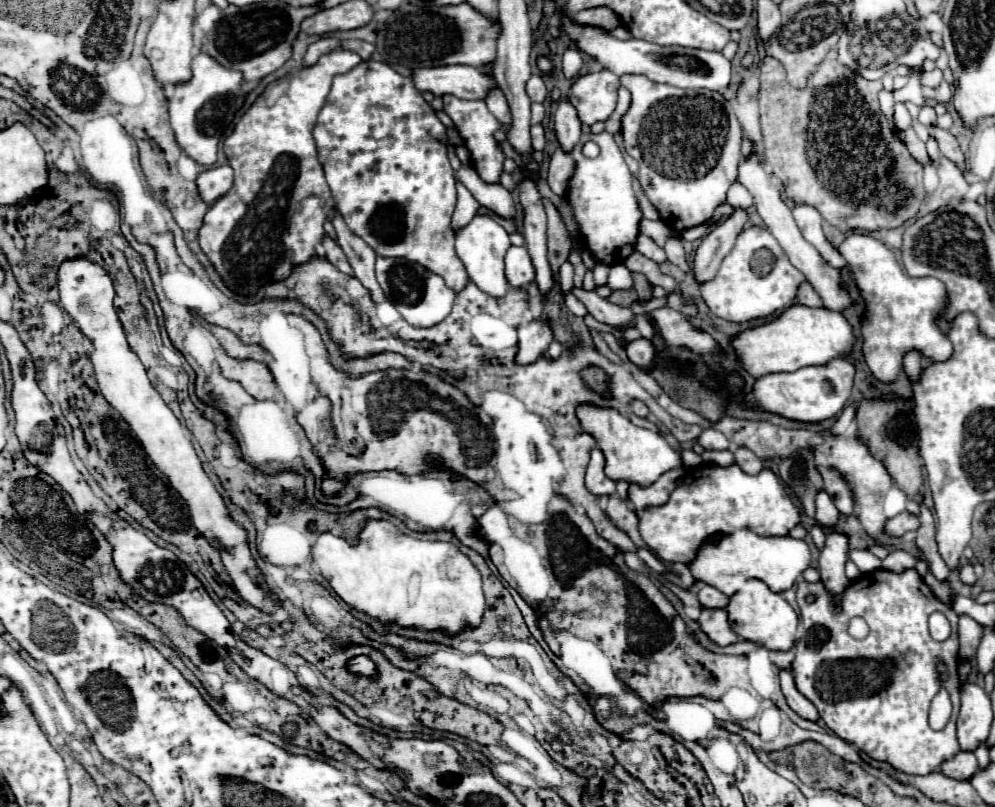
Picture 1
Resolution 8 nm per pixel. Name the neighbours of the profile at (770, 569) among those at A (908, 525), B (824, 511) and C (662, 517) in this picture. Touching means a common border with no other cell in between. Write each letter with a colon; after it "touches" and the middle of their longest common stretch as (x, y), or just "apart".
A: apart
B: apart
C: touches (733, 533)

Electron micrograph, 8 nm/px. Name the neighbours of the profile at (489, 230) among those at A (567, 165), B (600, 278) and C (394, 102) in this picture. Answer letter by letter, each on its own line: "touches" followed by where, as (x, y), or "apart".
A: apart
B: apart
C: touches (460, 258)

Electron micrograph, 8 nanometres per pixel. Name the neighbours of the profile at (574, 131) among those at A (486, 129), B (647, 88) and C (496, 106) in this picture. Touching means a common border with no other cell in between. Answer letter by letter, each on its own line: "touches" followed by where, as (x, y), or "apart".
A: apart
B: apart
C: apart

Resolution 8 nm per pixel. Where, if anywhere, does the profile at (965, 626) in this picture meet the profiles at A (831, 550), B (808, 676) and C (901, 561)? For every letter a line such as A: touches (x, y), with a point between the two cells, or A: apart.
A: apart
B: touches (958, 635)
C: apart

